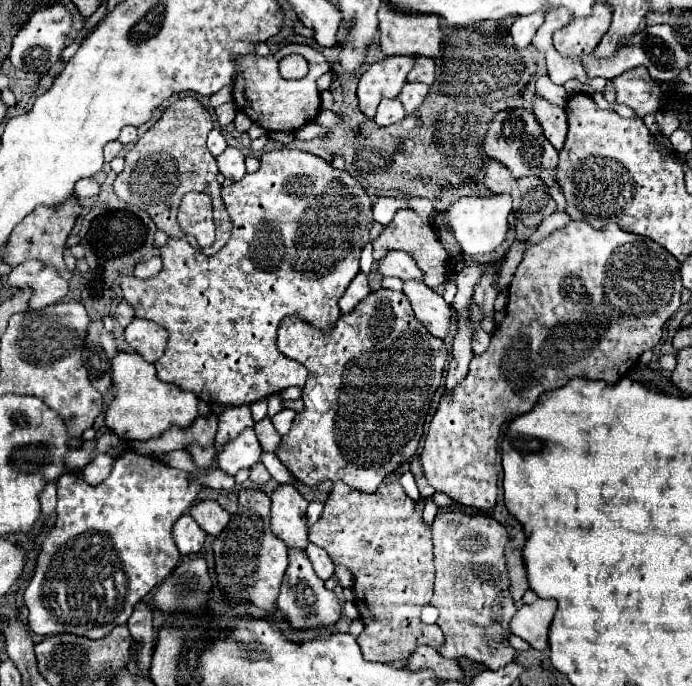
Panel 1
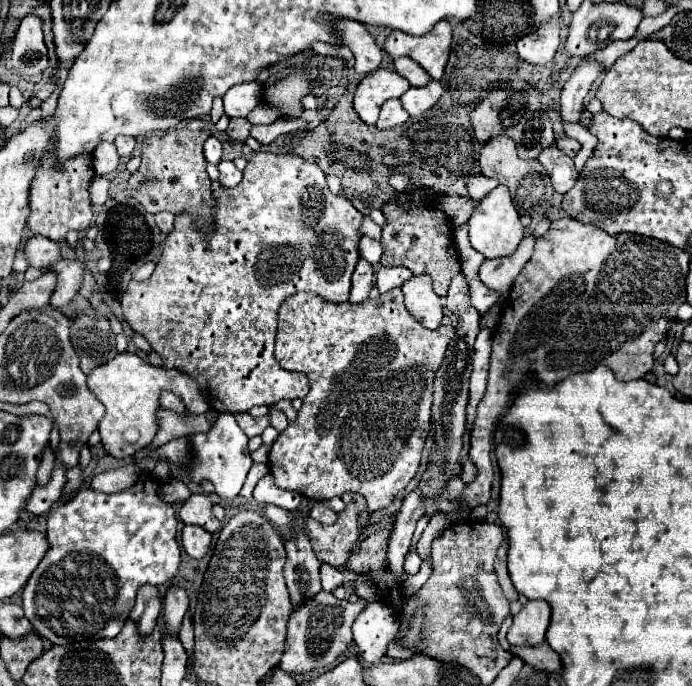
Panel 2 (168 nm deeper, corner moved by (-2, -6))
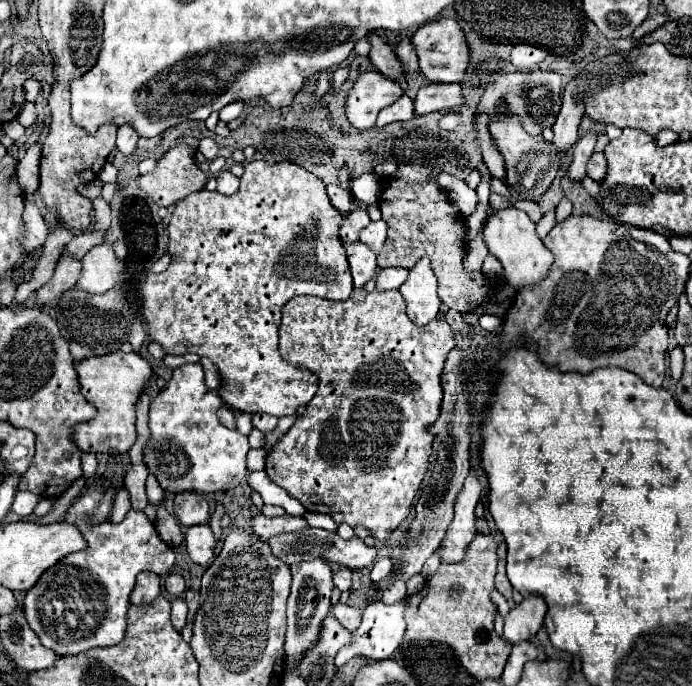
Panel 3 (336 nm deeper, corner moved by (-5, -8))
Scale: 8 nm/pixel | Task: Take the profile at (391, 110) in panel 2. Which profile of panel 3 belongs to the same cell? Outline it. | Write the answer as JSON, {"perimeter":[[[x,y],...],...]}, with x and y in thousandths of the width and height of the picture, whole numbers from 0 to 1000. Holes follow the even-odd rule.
{"perimeter":[[[582,138],[568,153],[551,159],[551,165],[545,171],[545,185],[556,185],[556,182],[571,179],[571,176],[591,176],[594,171],[597,171],[597,144]]]}

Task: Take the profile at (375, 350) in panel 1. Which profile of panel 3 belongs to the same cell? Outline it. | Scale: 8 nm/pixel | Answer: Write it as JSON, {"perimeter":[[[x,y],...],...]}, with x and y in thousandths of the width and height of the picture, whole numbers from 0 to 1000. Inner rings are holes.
{"perimeter":[[[525,421],[525,424],[510,424],[501,439],[473,439],[473,436],[464,436],[464,433],[449,433],[449,430],[423,433],[421,439],[415,439],[412,448],[409,448],[409,465],[406,465],[406,477],[403,477],[403,515],[415,529],[421,529],[426,535],[444,535],[449,544],[455,544],[458,552],[461,552],[461,570],[449,582],[449,587],[444,590],[441,602],[426,611],[421,625],[389,657],[383,690],[403,710],[409,710],[423,727],[435,730],[435,736],[444,745],[473,748],[484,757],[484,762],[501,762],[507,768],[510,765],[525,765],[527,771],[536,774],[539,783],[559,786],[562,777],[591,751],[594,733],[597,733],[597,727],[605,716],[605,707],[608,707],[611,695],[614,695],[620,666],[623,666],[623,657],[626,657],[626,634],[620,631],[620,620],[629,617],[629,611],[634,608],[634,587],[637,587],[637,579],[640,579],[640,573],[637,573],[637,541],[640,541],[640,529],[643,529],[643,523],[646,523],[646,517],[655,506],[658,506],[658,494],[655,494],[655,483],[652,483],[649,471],[637,468],[637,465],[629,465],[614,477],[605,477],[605,474],[594,471],[588,456],[585,456],[585,439],[582,439],[577,424],[530,427]]]}

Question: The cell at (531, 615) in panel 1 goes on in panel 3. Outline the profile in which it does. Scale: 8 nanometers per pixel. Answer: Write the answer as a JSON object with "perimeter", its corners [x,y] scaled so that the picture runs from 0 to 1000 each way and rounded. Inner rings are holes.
{"perimeter":[[[762,870],[730,902],[730,929],[736,937],[767,934],[785,914],[790,882],[782,870]]]}

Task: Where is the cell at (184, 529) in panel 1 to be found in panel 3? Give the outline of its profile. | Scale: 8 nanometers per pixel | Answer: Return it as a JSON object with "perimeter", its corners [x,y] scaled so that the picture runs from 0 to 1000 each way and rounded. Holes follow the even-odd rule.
{"perimeter":[[[279,765],[267,777],[273,812],[288,824],[302,824],[311,812],[311,783],[302,765]]]}

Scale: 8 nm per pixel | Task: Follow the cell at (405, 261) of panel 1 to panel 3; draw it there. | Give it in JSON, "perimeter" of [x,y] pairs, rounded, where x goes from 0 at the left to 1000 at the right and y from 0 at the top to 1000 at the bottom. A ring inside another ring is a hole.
{"perimeter":[[[562,389],[562,392],[551,392],[545,401],[545,424],[565,424],[565,421],[577,421],[585,410],[588,410],[591,392],[579,392],[579,389]]]}

